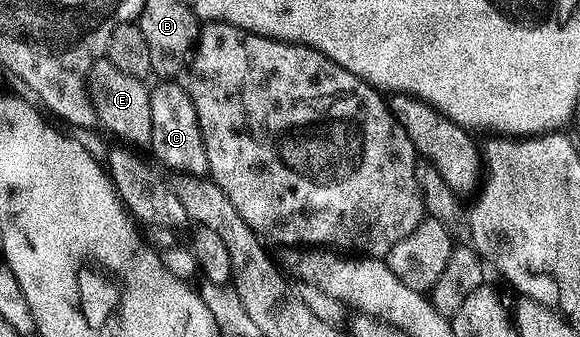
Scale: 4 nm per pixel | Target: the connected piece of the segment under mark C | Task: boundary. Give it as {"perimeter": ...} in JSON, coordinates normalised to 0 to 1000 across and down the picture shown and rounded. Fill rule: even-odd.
{"perimeter":[[[274,240],[269,258],[259,261],[257,323],[264,344],[264,407],[257,427],[262,448],[295,507],[309,507],[316,525],[350,525],[359,516],[353,418],[347,407],[347,371],[340,359],[340,323],[333,323],[333,300],[326,288],[321,255],[309,240]]]}

